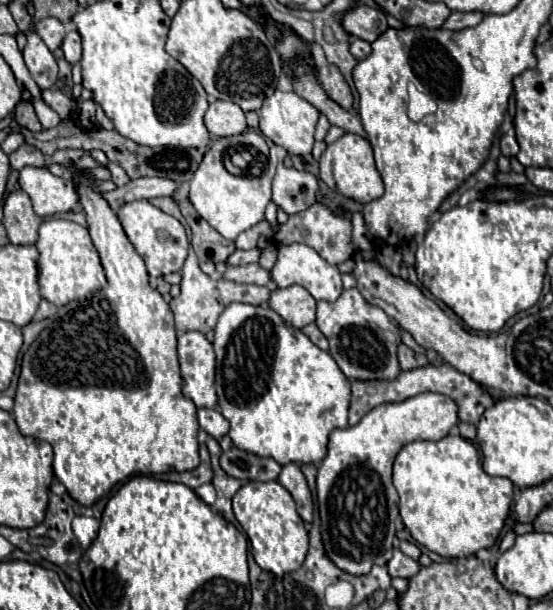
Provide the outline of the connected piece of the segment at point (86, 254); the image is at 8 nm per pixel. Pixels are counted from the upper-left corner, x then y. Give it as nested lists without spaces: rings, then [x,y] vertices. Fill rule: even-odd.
[[[66,219],[46,221],[40,225],[40,237],[36,241],[36,247],[40,251],[40,257],[38,257],[40,295],[46,301],[54,303],[56,307],[64,307],[70,301],[86,297],[106,285],[98,251],[86,227]]]

